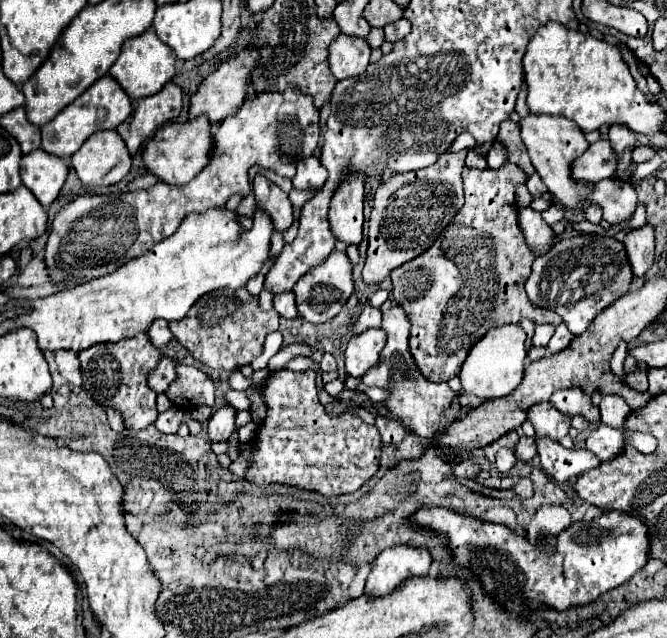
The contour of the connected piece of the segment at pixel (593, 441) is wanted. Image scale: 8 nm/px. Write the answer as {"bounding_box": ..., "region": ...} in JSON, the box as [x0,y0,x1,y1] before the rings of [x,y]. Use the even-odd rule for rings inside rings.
{"bounding_box":[586,423,624,461],"region":[[[600,423],[586,439],[586,449],[592,451],[600,461],[614,459],[624,447],[624,437],[618,429]]]}

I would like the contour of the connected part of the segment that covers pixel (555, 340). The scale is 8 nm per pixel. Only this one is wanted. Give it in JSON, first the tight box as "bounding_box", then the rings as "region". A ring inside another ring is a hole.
{"bounding_box":[548,323,574,353],"region":[[[560,323],[560,325],[556,327],[556,331],[554,331],[554,335],[552,335],[550,343],[548,343],[548,349],[550,349],[552,353],[558,353],[558,351],[566,349],[566,347],[570,345],[570,341],[572,341],[572,339],[574,339],[574,335],[572,335],[572,333],[568,333],[568,327],[566,327],[564,323]]]}

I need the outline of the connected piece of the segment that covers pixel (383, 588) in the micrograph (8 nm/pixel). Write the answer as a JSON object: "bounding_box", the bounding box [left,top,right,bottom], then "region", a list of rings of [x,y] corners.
{"bounding_box":[366,545,432,595],"region":[[[394,545],[384,549],[372,563],[372,571],[366,579],[366,593],[386,595],[408,577],[428,575],[430,563],[432,557],[428,549],[410,545]]]}

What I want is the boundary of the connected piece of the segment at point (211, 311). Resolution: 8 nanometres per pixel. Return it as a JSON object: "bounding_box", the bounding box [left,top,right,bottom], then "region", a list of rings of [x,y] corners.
{"bounding_box":[170,289,280,371],"region":[[[218,289],[200,297],[186,317],[172,321],[170,331],[202,365],[234,371],[242,365],[250,365],[250,361],[262,353],[266,335],[278,329],[278,317],[280,315],[274,309],[262,311],[258,307],[258,297],[250,295],[246,289]]]}

